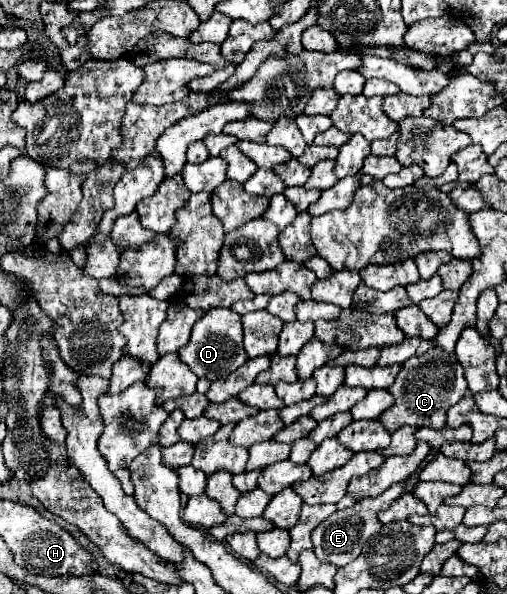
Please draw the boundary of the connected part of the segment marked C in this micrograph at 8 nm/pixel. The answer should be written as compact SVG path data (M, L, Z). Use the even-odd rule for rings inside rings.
M433 348L421 356L409 358L403 364L401 374L395 378L393 386L389 388L395 392L395 404L385 410L385 414L379 418L381 424L395 432L397 428L411 424L411 426L429 426L429 428L445 428L445 416L447 410L459 402L467 394L467 384L463 378L463 366L457 360L455 352L445 352L443 348ZM405 388L405 390L403 390Z

